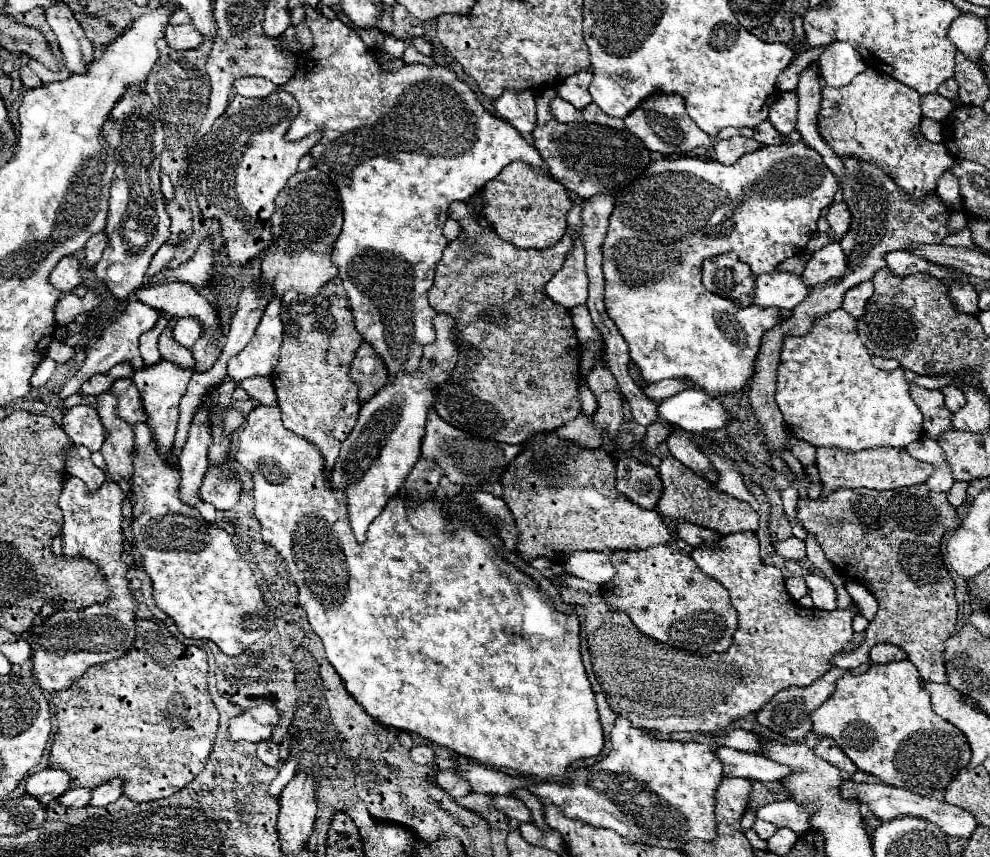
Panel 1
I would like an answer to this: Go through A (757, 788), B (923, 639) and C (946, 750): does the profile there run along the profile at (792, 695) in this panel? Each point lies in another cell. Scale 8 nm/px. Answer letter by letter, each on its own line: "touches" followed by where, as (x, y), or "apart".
A: apart
B: touches (850, 667)
C: touches (834, 691)

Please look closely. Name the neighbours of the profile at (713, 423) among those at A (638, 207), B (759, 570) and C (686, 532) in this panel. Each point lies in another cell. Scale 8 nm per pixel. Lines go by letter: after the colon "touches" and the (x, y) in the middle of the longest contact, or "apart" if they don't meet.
A: touches (704, 393)
B: apart
C: apart

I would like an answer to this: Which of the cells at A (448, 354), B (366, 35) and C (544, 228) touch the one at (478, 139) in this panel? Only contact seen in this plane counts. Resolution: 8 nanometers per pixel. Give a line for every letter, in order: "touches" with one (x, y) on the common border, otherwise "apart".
A: touches (422, 352)
B: touches (363, 41)
C: touches (507, 165)

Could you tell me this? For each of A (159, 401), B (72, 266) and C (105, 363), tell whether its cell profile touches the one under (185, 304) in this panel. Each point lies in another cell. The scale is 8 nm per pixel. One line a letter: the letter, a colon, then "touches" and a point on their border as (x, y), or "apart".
A: apart
B: apart
C: touches (149, 305)

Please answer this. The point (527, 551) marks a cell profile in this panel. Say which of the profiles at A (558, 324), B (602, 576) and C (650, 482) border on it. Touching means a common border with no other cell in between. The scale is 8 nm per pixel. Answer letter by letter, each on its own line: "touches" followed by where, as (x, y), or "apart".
A: touches (537, 433)
B: touches (584, 550)
C: touches (624, 494)

